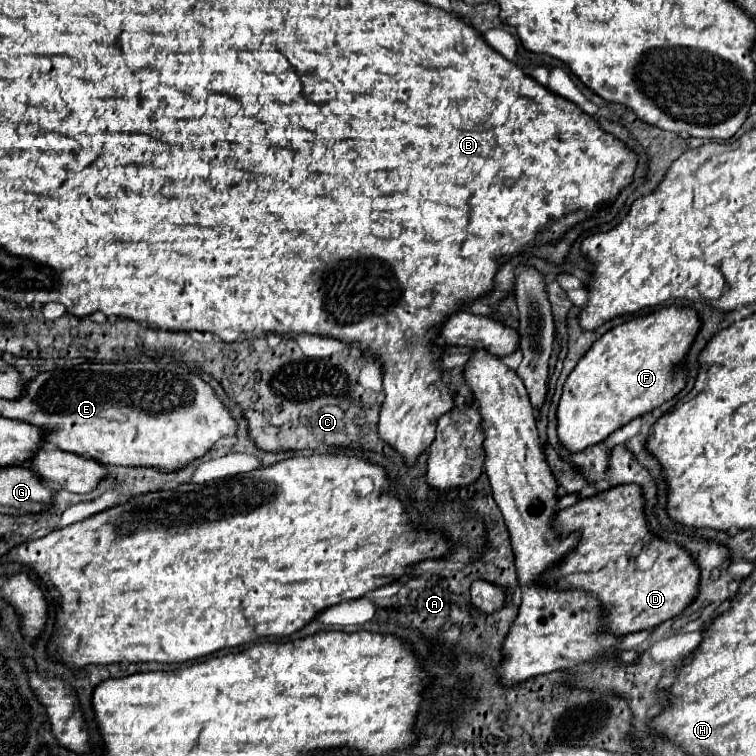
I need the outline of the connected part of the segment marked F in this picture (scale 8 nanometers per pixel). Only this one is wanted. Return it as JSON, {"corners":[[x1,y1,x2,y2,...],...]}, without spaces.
{"corners":[[662,307,658,311,652,311,644,317,634,317,610,331,606,331,592,347,590,351,576,363,574,371,568,375,562,397,556,409,556,431,560,443,570,453,580,453,582,449,596,445,604,441,610,433,624,427,636,417,642,417,644,413,660,407,663,403,673,399,682,387,684,379,670,377,672,367,680,363,690,349,696,331,700,327,700,321,692,309,680,309,680,307]]}

